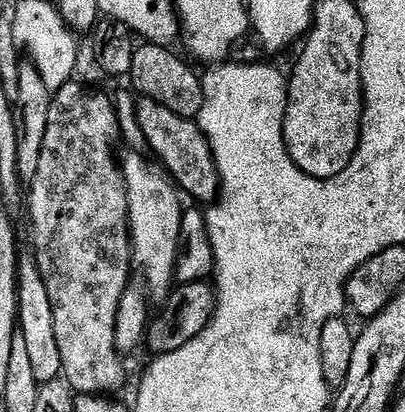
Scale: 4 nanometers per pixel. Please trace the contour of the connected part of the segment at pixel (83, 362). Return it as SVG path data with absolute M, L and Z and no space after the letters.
M72 82L61 86L61 90L51 97L49 106L49 122L45 126L45 142L41 145L41 158L37 162L37 174L29 182L29 191L25 196L25 212L31 215L31 244L33 255L45 282L45 290L49 290L49 306L53 306L53 334L57 334L57 350L61 350L62 379L69 382L69 386L76 394L85 396L107 396L119 394L123 383L127 380L127 372L123 369L124 361L113 342L113 330L117 322L117 306L121 302L121 294L129 287L127 280L133 276L133 261L131 258L131 232L127 227L127 191L123 185L123 169L120 161L115 160L115 152L111 147L121 136L121 119L115 113L111 100L103 92L90 92L83 84Z

